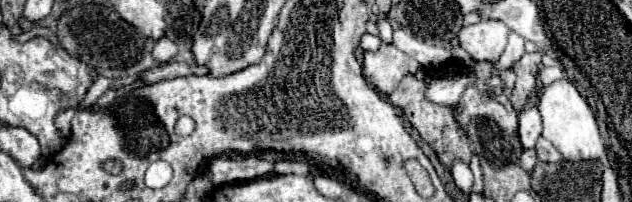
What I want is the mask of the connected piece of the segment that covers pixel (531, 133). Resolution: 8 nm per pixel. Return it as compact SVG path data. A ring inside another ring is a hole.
M537 106L525 108L519 114L519 140L521 140L521 146L525 150L527 148L535 148L535 142L537 142L539 136L541 136L541 114L539 114L539 108Z

